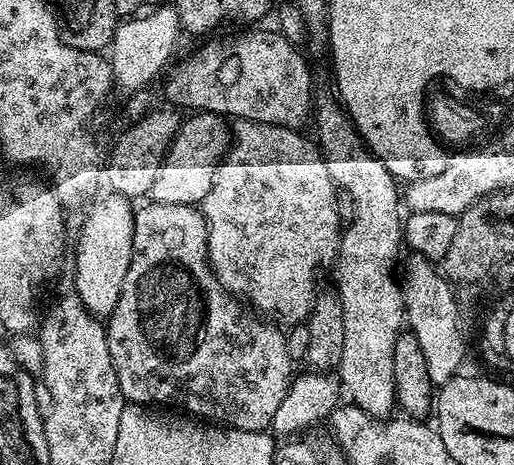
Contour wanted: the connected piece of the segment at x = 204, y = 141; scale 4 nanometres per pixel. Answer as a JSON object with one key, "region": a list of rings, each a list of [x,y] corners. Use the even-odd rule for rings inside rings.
{"region":[[[196,111],[188,116],[191,117],[180,123],[171,149],[161,162],[161,168],[157,170],[157,178],[153,178],[149,196],[154,203],[173,206],[202,205],[205,194],[209,194],[213,186],[215,167],[227,155],[227,149],[233,139],[228,121],[212,112]]]}

